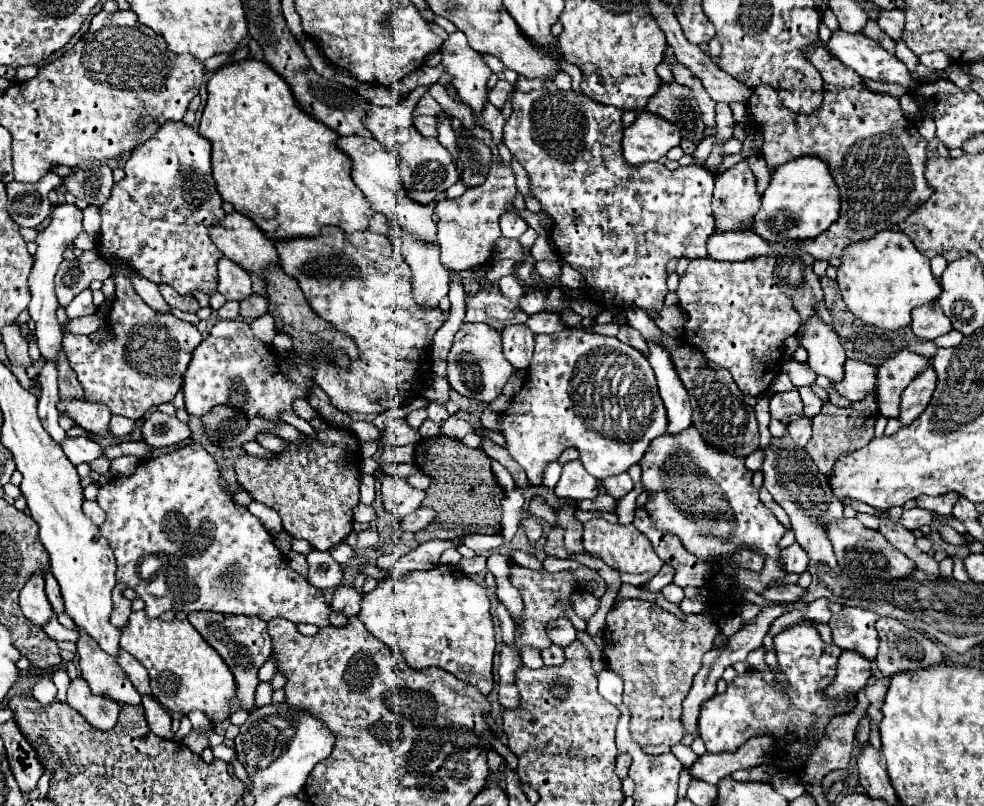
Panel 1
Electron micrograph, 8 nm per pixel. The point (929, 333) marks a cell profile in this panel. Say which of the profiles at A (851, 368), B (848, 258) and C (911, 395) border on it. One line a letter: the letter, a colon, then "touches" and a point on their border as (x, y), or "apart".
A: apart
B: touches (916, 307)
C: apart

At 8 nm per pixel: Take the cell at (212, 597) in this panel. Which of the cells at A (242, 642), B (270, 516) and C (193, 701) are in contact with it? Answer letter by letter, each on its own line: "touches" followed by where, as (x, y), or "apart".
A: touches (229, 613)
B: touches (260, 522)
C: touches (150, 615)

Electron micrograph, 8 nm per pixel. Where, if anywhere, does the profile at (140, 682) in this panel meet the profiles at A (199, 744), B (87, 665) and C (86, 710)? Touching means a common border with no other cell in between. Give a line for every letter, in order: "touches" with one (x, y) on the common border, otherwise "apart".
A: apart
B: touches (127, 676)
C: apart

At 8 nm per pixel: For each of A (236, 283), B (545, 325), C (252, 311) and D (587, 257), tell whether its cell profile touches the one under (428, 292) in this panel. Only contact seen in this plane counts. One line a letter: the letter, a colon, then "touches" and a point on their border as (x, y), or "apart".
A: apart
B: apart
C: apart
D: apart

